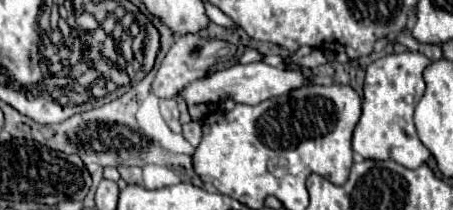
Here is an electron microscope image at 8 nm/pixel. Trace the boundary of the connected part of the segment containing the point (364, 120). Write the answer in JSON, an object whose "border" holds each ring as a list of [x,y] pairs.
{"border":[[[419,52],[389,54],[375,60],[365,74],[363,86],[363,114],[353,132],[353,150],[369,160],[393,160],[405,168],[419,168],[431,156],[417,138],[413,110],[425,94],[425,80],[421,78],[431,60]]]}

